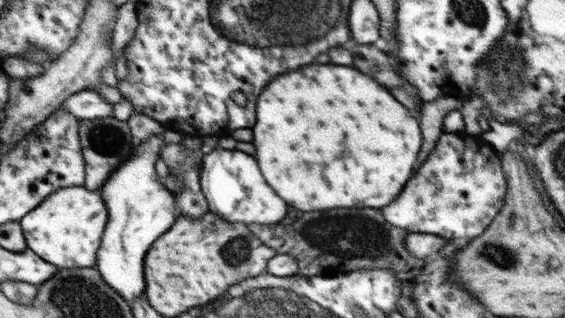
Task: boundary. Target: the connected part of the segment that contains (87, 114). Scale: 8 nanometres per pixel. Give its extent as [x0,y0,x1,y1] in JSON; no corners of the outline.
[59,89,113,120]

